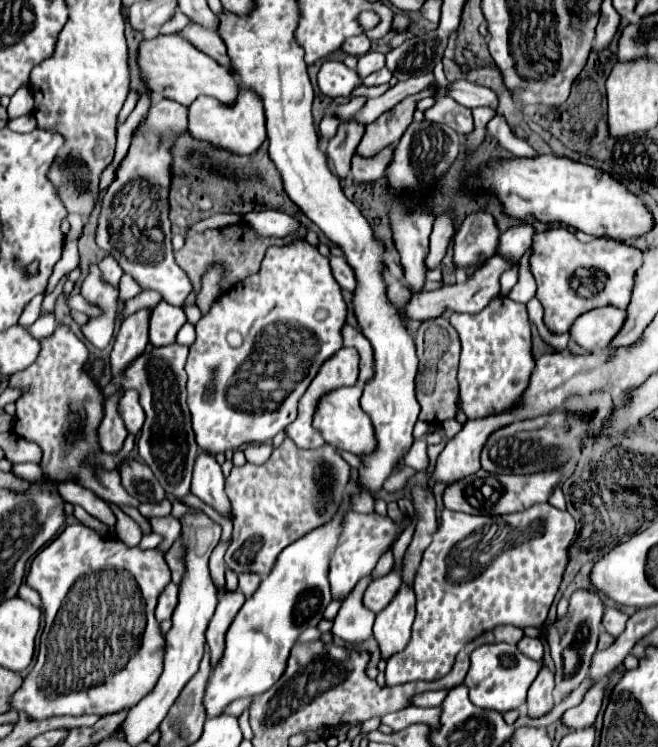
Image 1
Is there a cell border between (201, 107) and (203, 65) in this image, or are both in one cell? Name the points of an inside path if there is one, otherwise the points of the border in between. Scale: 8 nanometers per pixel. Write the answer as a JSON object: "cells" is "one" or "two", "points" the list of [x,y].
{"cells":"two","points":[[188,107],[201,95],[211,96],[224,104],[233,104],[236,101],[240,86]]}

